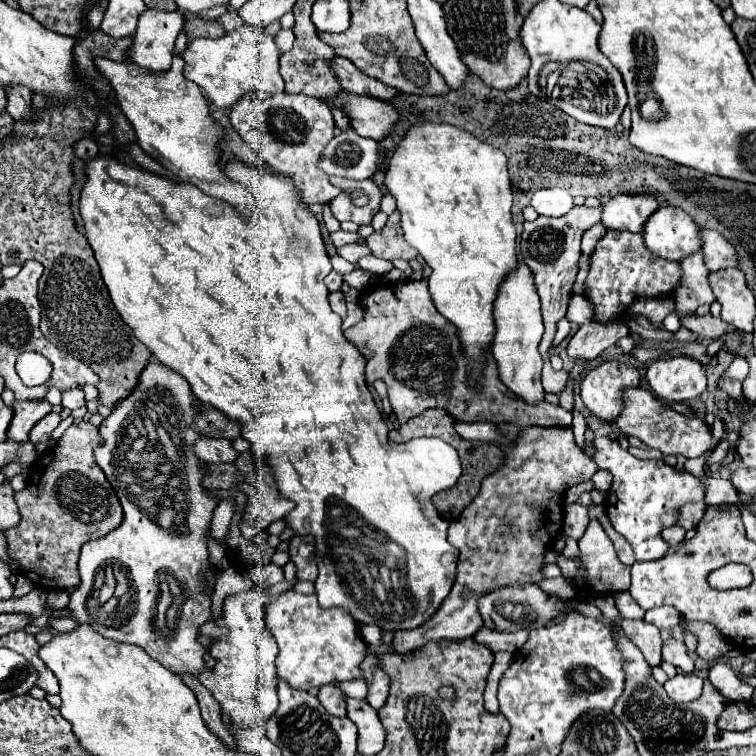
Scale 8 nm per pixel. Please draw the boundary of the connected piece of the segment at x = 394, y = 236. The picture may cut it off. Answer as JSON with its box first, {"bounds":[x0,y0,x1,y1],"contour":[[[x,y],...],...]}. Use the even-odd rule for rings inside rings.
{"bounds":[367,211,417,261],"contour":[[[399,211],[389,215],[389,221],[383,227],[383,231],[367,237],[367,247],[371,249],[371,253],[375,257],[381,257],[381,259],[405,259],[405,261],[409,261],[409,259],[417,257],[417,251],[403,239]]]}

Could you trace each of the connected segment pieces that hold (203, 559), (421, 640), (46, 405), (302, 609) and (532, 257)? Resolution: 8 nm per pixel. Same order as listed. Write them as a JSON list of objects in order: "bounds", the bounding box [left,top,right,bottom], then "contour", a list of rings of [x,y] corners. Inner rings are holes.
[{"bounds":[65,361,217,675],"contour":[[[155,361],[145,367],[133,395],[123,399],[103,421],[99,431],[105,445],[95,449],[95,459],[115,487],[125,517],[107,537],[83,545],[79,557],[81,583],[65,605],[69,619],[87,623],[113,641],[141,647],[151,659],[177,675],[199,675],[205,671],[203,655],[207,649],[197,641],[197,629],[211,619],[211,599],[203,593],[199,573],[209,565],[207,529],[217,501],[201,487],[205,471],[191,447],[193,439],[201,437],[197,431],[191,431],[195,403],[187,381]],[[157,389],[171,397],[169,407],[177,417],[175,425],[163,421],[165,417],[153,415],[153,409],[147,407],[149,395]],[[107,561],[121,563],[127,569],[127,577],[135,587],[135,615],[123,619],[123,623],[115,623],[109,617],[109,625],[97,625],[87,611],[87,601],[95,589],[95,575]]]},{"bounds":[393,429,597,655],"contour":[[[521,429],[505,453],[505,465],[499,465],[499,471],[483,479],[475,503],[449,525],[447,539],[461,551],[457,579],[449,597],[431,623],[423,623],[423,627],[411,631],[397,631],[393,635],[393,651],[397,655],[409,655],[429,641],[439,643],[473,637],[483,627],[477,611],[479,597],[501,587],[539,583],[543,579],[543,557],[551,549],[549,545],[561,535],[563,495],[569,487],[589,481],[595,471],[597,467],[591,459],[581,459],[571,429]]]},{"bounds":[9,399,53,443],"contour":[[[15,399],[13,409],[15,409],[15,417],[9,427],[9,439],[23,443],[29,441],[29,431],[33,429],[33,425],[53,411],[53,405],[47,399],[37,399],[37,401]]]},{"bounds":[267,591,365,689],"contour":[[[295,591],[281,593],[267,605],[267,625],[277,641],[277,671],[291,687],[311,689],[333,681],[361,679],[359,663],[365,657],[365,641],[359,635],[355,619],[343,609],[321,609],[315,595]]]},{"bounds":[521,207,601,393],"contour":[[[573,207],[567,215],[551,219],[551,217],[537,217],[535,221],[525,221],[525,229],[521,233],[521,255],[525,263],[529,265],[533,277],[535,277],[535,287],[537,295],[541,299],[541,313],[543,313],[543,323],[545,323],[545,333],[539,345],[539,353],[543,357],[543,373],[541,373],[541,383],[547,393],[561,393],[567,385],[569,373],[563,371],[553,371],[549,363],[549,349],[557,331],[557,321],[565,317],[567,311],[567,301],[571,297],[571,287],[577,275],[577,261],[581,255],[581,237],[587,231],[587,227],[601,223],[601,207]]]}]

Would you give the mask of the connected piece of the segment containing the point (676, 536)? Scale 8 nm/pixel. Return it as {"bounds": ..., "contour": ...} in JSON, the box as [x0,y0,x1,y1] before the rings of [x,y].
{"bounds":[663,525,685,545],"contour":[[[673,525],[673,527],[667,527],[663,531],[663,539],[669,543],[669,545],[675,545],[675,543],[681,543],[685,539],[685,529],[681,525]]]}

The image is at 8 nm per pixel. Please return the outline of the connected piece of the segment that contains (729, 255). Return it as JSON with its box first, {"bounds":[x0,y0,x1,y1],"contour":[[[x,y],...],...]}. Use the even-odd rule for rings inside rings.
{"bounds":[703,229,739,271],"contour":[[[703,229],[703,255],[705,255],[705,263],[711,271],[739,265],[735,247],[717,231]]]}

